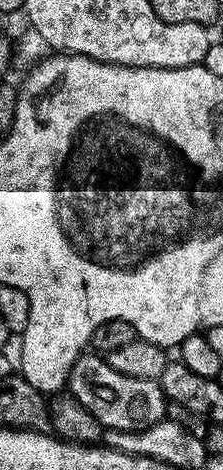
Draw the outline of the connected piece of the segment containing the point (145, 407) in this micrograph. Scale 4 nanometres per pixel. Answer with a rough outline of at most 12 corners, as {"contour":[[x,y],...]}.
{"contour":[[85,352],[66,389],[109,430],[167,418],[156,380],[121,376]]}

